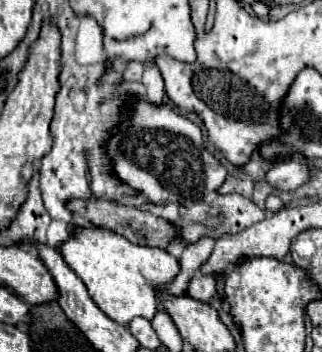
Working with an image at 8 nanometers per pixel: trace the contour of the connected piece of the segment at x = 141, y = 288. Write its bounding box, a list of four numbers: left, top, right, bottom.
[60,228,180,324]

